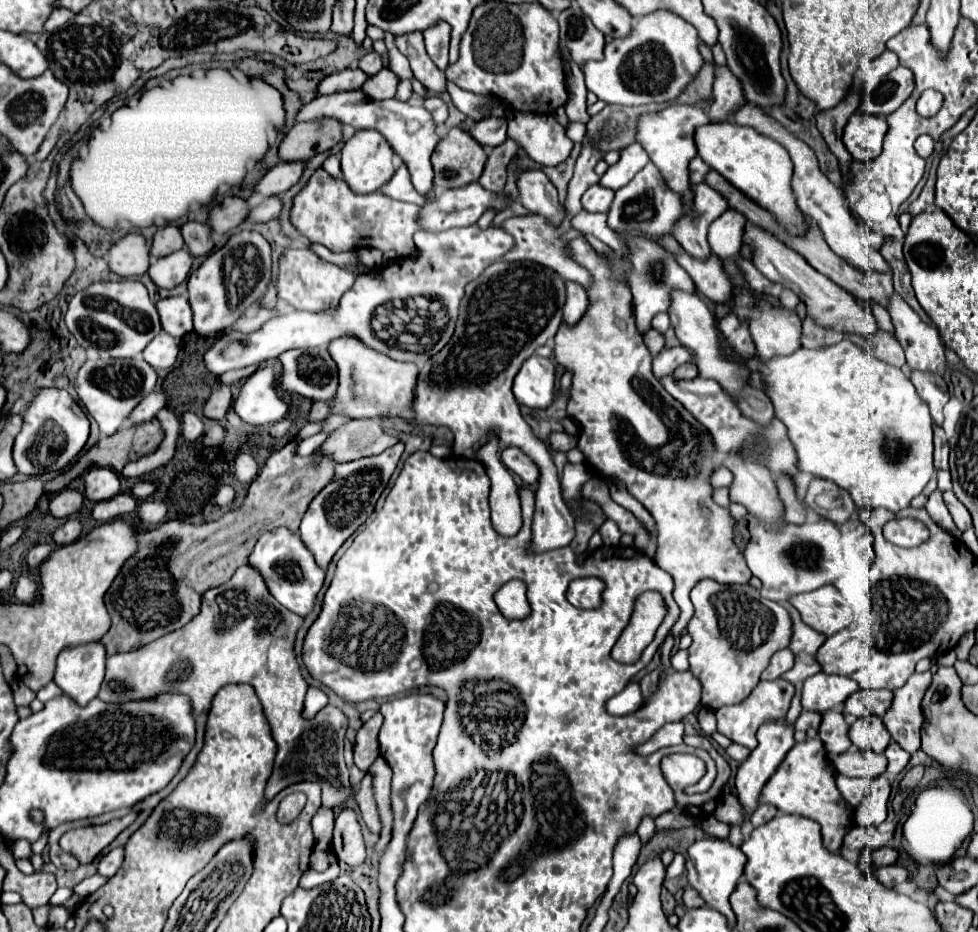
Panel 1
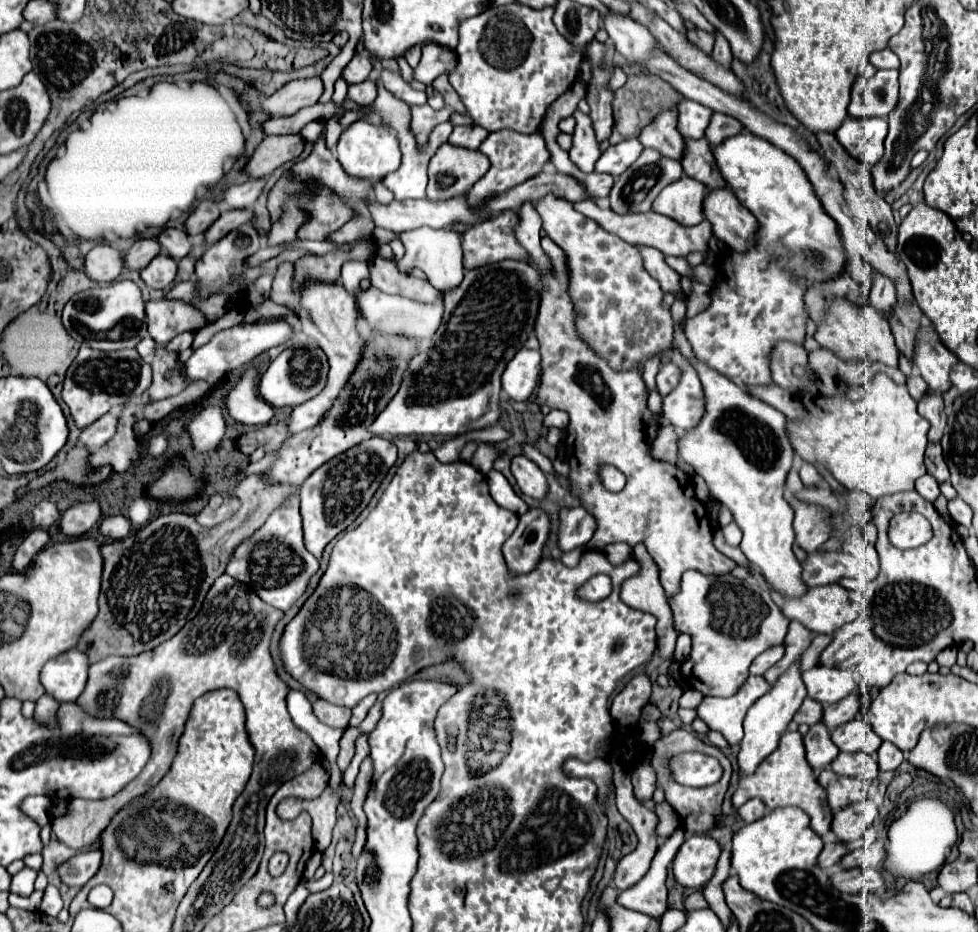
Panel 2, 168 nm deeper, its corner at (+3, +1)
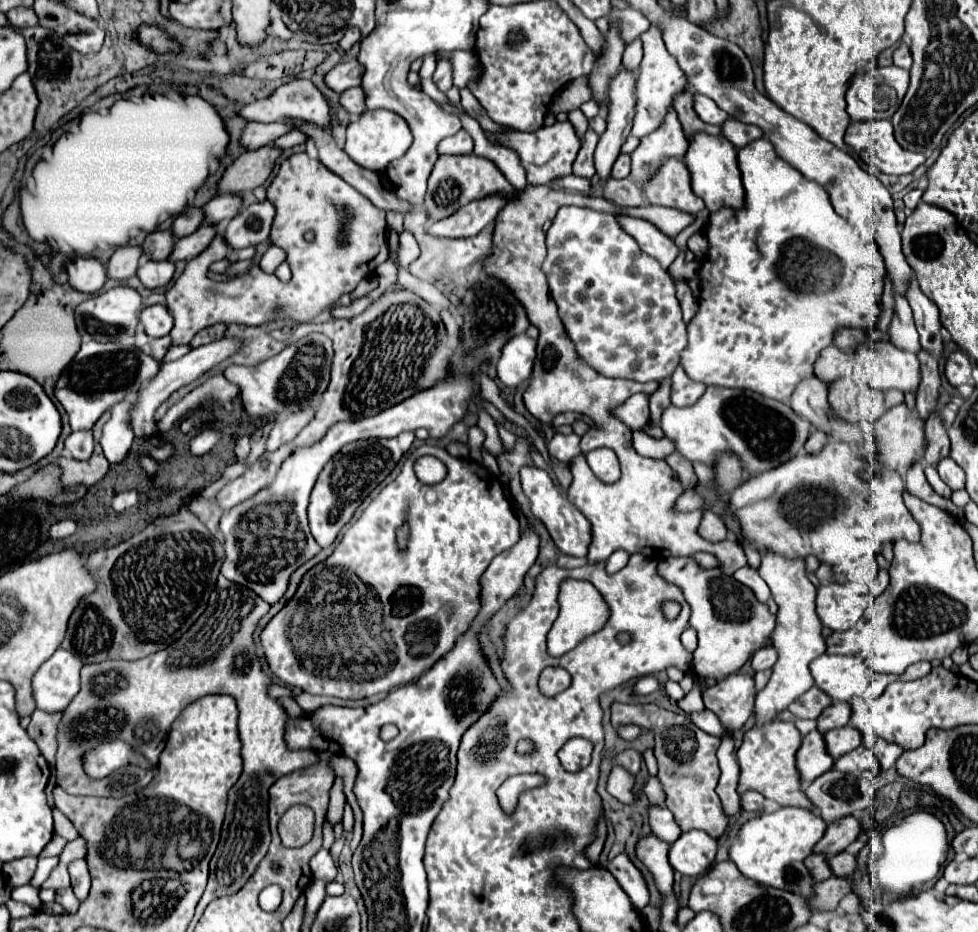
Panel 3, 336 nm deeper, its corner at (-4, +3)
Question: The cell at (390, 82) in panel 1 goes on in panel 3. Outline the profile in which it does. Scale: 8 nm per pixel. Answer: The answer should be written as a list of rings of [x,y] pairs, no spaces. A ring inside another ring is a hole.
[[[352,87],[340,95],[340,105],[350,113],[350,115],[360,115],[366,111],[364,107],[364,91],[360,87]]]

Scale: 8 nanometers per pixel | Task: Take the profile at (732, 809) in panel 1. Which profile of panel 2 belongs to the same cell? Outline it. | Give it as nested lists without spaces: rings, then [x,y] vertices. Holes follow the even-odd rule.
[[[787,731],[781,741],[777,751],[773,751],[759,767],[753,775],[749,777],[741,777],[739,779],[739,787],[733,793],[733,809],[739,809],[745,801],[759,797],[767,809],[777,809],[777,807],[799,807],[803,809],[809,817],[811,817],[811,827],[821,835],[821,837],[829,837],[829,825],[833,821],[833,811],[829,809],[829,805],[825,805],[825,789],[821,789],[821,785],[817,785],[817,775],[813,771],[813,767],[807,763],[805,757],[805,745],[801,741],[801,733],[793,733]]]

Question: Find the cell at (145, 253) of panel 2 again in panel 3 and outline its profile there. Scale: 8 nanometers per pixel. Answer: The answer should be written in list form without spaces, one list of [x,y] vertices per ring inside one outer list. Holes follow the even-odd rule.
[[[120,247],[120,249],[116,249],[106,263],[106,279],[122,281],[122,279],[136,275],[140,255],[142,255],[140,247]]]

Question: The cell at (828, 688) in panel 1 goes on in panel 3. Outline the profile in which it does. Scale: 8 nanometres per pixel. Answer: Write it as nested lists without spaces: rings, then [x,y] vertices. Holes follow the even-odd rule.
[[[820,655],[810,663],[810,673],[818,689],[834,701],[850,701],[864,681],[864,663],[848,655]]]

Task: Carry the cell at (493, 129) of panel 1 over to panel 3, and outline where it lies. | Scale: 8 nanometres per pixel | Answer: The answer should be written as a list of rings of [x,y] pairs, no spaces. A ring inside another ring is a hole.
[[[462,129],[452,137],[446,137],[438,145],[438,155],[468,155],[474,149],[472,137]]]

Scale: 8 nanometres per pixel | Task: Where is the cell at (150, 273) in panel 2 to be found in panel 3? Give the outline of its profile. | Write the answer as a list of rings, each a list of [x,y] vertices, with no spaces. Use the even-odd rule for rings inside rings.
[[[144,261],[138,267],[136,275],[144,287],[158,289],[158,287],[164,287],[170,283],[170,279],[174,275],[174,263],[170,263],[170,261]]]

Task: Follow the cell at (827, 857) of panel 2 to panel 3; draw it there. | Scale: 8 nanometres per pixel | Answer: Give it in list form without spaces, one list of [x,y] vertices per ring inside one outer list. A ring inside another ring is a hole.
[[[808,855],[808,859],[804,859],[804,865],[808,867],[808,871],[812,871],[812,877],[816,881],[824,881],[832,875],[828,863],[826,863],[826,857],[824,855]]]

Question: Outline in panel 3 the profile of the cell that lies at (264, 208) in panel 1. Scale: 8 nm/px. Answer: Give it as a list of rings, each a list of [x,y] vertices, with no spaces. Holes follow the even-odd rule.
[[[202,225],[192,235],[184,237],[184,239],[176,239],[172,255],[168,257],[168,261],[176,263],[176,261],[182,261],[182,259],[192,259],[192,257],[200,255],[210,245],[210,241],[214,239],[216,231],[218,229],[214,225],[206,225],[206,227]]]

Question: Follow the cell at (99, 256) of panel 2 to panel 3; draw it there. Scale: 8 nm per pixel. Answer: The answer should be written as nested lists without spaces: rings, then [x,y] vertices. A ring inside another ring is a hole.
[[[76,257],[66,265],[68,285],[82,293],[96,293],[106,281],[106,267],[94,257]]]

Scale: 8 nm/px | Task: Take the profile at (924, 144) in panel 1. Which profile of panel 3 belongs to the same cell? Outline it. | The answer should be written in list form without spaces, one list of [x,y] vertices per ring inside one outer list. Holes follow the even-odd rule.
[[[858,121],[852,123],[846,131],[844,137],[846,145],[852,147],[868,165],[874,165],[878,171],[886,173],[886,175],[906,175],[912,173],[918,165],[922,165],[926,161],[924,153],[912,153],[912,151],[904,151],[898,141],[894,139],[894,131],[892,131],[892,123],[890,121]]]

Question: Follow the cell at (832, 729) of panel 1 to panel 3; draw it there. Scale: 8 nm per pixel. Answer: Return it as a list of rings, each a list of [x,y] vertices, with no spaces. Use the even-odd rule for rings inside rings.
[[[818,729],[802,737],[800,749],[796,751],[796,769],[800,771],[802,787],[808,787],[808,783],[812,783],[824,771],[830,771],[832,765],[834,765],[834,759],[828,755],[824,747],[824,737]]]

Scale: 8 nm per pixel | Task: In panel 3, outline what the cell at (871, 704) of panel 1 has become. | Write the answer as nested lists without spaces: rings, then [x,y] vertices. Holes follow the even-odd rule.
[[[836,701],[836,703],[832,703],[830,707],[826,707],[820,715],[818,715],[818,719],[816,719],[816,723],[818,723],[818,731],[820,733],[826,733],[826,731],[830,731],[830,729],[838,729],[838,727],[844,727],[846,723],[848,723],[848,719],[850,719],[850,705],[848,703],[840,703],[840,701]]]

